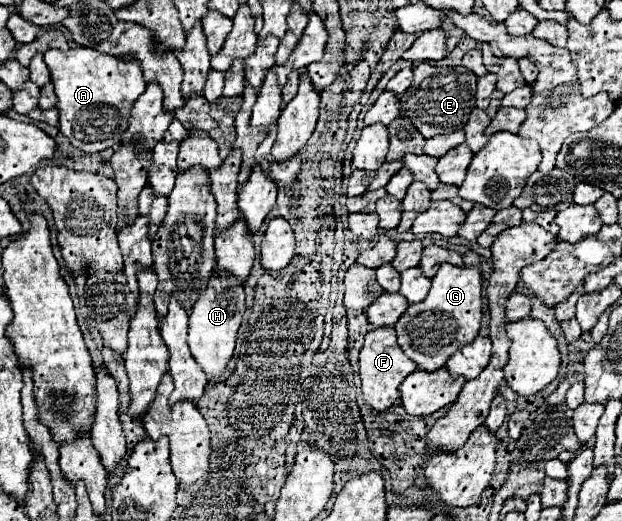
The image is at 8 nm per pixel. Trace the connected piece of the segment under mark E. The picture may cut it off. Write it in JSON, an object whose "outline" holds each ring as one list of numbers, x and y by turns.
{"outline":[[422,62,414,68,414,82,406,94,400,96,400,116,408,118,424,138,450,134,462,130,476,108,476,76,464,66,434,66]]}

